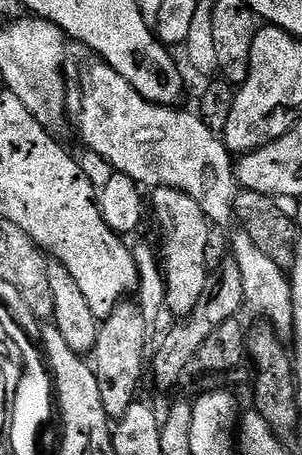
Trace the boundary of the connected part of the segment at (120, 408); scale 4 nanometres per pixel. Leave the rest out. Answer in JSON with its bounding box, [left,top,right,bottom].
[92,303,148,419]

